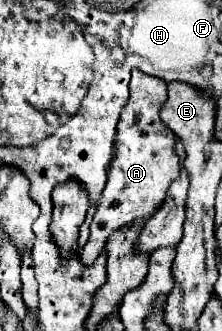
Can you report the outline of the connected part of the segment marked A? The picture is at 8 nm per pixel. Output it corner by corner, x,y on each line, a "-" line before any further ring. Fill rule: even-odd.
132,69
130,97
122,109
118,121
118,133
114,143
114,157
108,167
108,183
102,191
98,209
90,225
90,239
80,251
80,261
92,265
102,253
106,239
120,227
130,225
134,219
148,219
164,203
166,191
180,173
180,159
174,151
176,135
160,119
160,107
166,99
166,83
158,77
150,77
140,69

